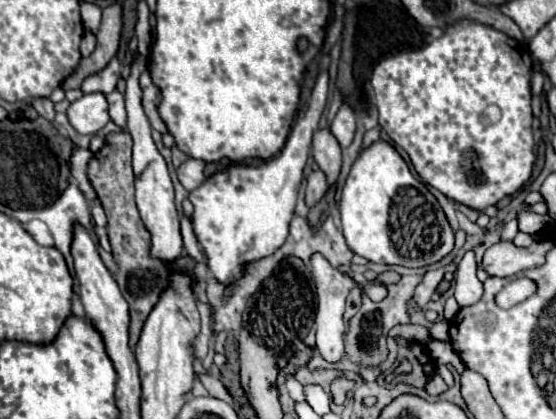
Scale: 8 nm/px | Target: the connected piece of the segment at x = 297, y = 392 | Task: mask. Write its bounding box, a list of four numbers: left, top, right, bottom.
[287,376,305,402]

